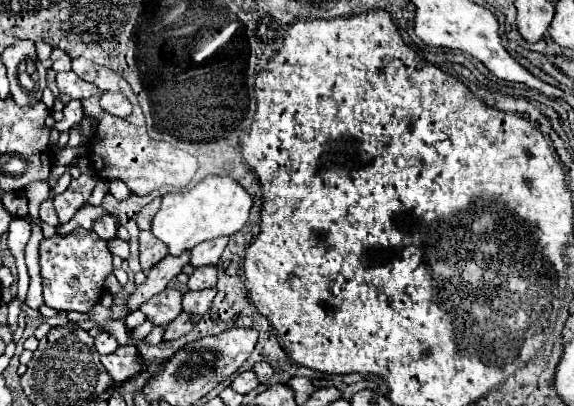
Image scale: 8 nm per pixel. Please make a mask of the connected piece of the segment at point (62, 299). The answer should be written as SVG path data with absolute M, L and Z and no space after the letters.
M76 229L68 235L52 235L40 243L40 275L44 285L44 303L52 309L90 311L104 293L104 279L112 273L112 255L108 243L94 231Z

